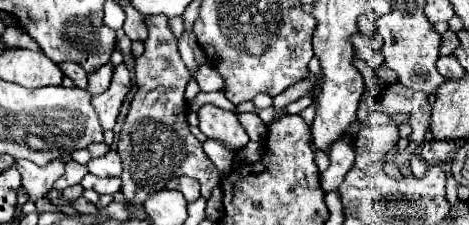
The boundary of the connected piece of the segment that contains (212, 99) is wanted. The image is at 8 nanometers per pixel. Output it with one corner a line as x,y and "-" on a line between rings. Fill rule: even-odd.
220,90
213,92
200,91
199,94
188,103
188,107
190,111
197,112
202,105
209,103
226,110
235,111
235,105
225,97
224,91

